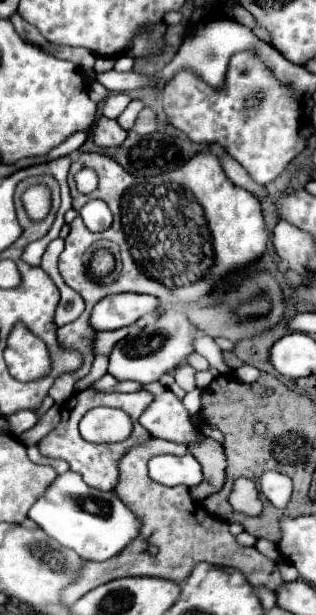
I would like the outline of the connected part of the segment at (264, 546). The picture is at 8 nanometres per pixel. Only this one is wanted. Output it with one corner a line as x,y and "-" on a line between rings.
257,539
257,541
253,541
253,547
255,547
259,553
267,555
269,559
273,559
273,561
277,561
277,563
281,563
281,561
283,561
281,553
277,551
277,545
275,545
275,543
271,543
271,541
267,541
267,539

